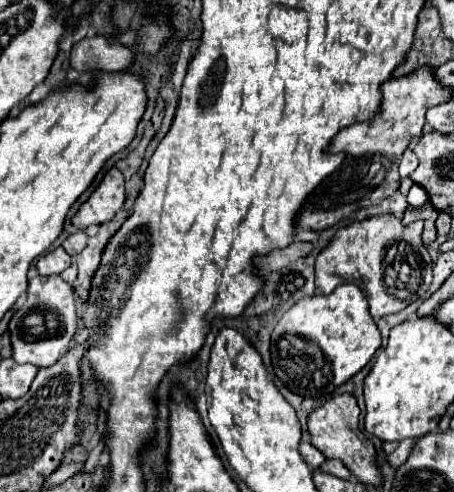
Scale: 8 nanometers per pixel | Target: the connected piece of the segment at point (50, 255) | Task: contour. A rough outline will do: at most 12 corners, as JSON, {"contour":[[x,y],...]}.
{"contour":[[62,247],[38,257],[40,275],[62,273],[72,257]]}

